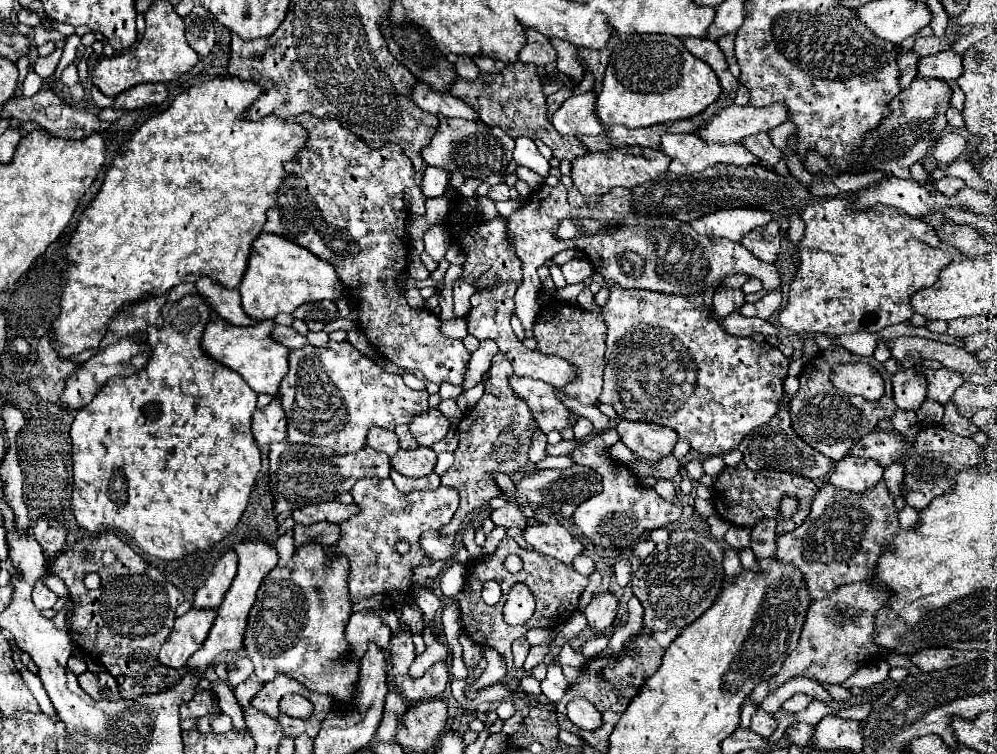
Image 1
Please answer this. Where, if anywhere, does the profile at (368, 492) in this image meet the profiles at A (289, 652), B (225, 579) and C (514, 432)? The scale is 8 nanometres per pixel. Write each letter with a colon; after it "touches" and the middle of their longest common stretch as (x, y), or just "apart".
A: touches (347, 577)
B: apart
C: touches (443, 526)

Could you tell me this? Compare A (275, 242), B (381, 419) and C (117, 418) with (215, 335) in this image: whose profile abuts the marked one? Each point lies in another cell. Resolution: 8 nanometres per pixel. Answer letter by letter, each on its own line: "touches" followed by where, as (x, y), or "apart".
A: touches (264, 320)
B: touches (285, 374)
C: touches (222, 363)

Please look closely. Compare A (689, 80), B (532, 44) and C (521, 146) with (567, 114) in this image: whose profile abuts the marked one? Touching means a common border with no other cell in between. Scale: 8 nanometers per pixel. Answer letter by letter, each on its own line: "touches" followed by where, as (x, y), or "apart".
A: touches (596, 113)
B: apart
C: apart

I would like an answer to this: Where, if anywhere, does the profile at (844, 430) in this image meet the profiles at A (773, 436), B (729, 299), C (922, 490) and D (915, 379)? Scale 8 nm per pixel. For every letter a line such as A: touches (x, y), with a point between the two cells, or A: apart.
A: touches (803, 440)
B: apart
C: touches (860, 439)
D: touches (892, 393)

